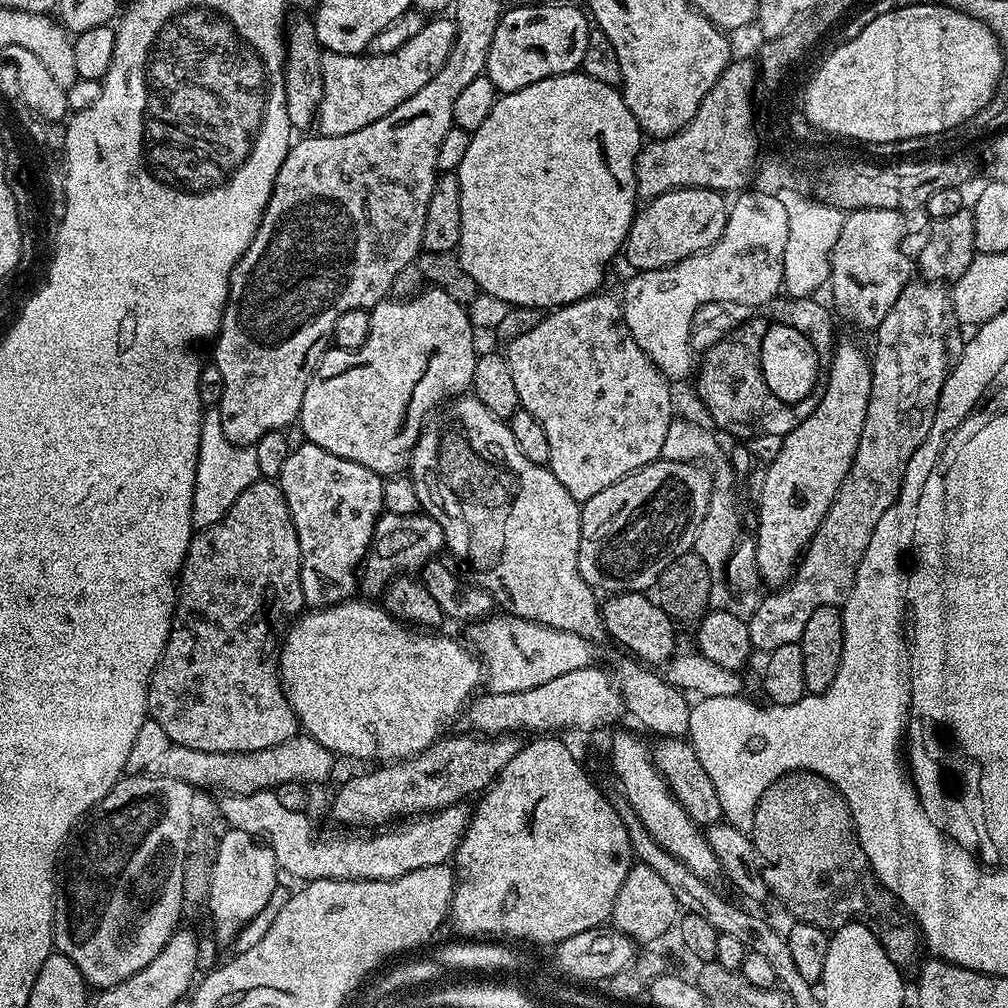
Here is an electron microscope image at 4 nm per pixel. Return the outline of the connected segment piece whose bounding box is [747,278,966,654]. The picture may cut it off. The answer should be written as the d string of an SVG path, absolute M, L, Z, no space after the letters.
M923 278L913 279L905 286L902 294L898 294L898 302L890 306L890 314L886 314L886 318L882 318L882 322L874 329L876 353L873 351L870 356L872 389L854 462L846 478L842 478L842 486L838 486L838 494L822 526L818 526L814 538L800 557L792 579L784 587L769 591L769 596L753 610L752 616L747 617L750 642L757 653L767 654L778 650L778 646L799 644L802 630L806 630L806 622L810 622L810 614L814 614L814 610L822 606L843 605L850 594L858 562L862 562L862 554L866 554L866 546L870 546L874 526L878 526L882 514L886 514L886 510L890 510L892 503L900 497L906 466L910 458L914 458L918 446L922 446L926 434L930 434L930 426L934 426L942 386L963 354L966 336L960 332L964 333L954 314L951 291L943 283Z

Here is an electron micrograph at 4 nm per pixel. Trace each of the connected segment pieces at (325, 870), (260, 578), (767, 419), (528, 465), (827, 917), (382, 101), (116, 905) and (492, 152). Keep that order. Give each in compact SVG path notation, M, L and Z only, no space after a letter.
M257 790L243 794L224 794L219 797L220 814L228 828L237 828L268 845L274 852L276 867L281 873L289 872L296 882L310 880L393 880L402 874L422 870L422 866L448 864L455 857L460 837L468 829L470 808L467 803L458 803L436 812L425 812L415 818L405 819L395 826L373 831L373 836L351 836L348 830L336 832L333 836L319 836L307 811L290 810L278 802L275 791Z
M272 478L255 480L238 498L234 506L214 526L201 528L193 535L186 550L184 565L180 568L178 591L176 594L176 613L172 615L172 629L168 635L168 645L164 648L158 666L152 671L152 681L148 684L148 715L162 730L166 730L173 744L186 746L190 750L203 752L257 752L278 746L290 737L297 735L298 721L290 702L280 684L280 666L278 657L282 637L288 631L293 620L301 615L305 607L302 586L300 585L300 543L294 522L290 518L290 506L282 494L279 483Z
M820 328L820 344L824 344L824 352L816 353L816 357L819 358L821 370L816 375L810 394L796 404L784 404L777 396L773 394L766 396L766 392L760 392L760 390L756 390L752 396L752 386L744 386L742 382L736 382L736 380L694 382L695 395L698 398L706 398L705 404L710 404L710 411L706 413L707 419L712 419L711 423L717 429L720 427L722 431L728 432L729 437L735 438L739 432L753 432L757 438L768 435L783 438L786 433L792 432L805 416L812 414L815 407L822 402L829 381L827 369L833 364L833 352L837 343L838 336L828 336L828 332L824 332L824 328Z
M464 394L459 398L449 399L435 413L435 416L436 421L433 424L432 421L425 423L420 437L416 440L410 461L410 475L414 482L414 490L418 494L420 508L427 515L432 516L434 522L438 522L438 526L442 526L447 551L461 562L467 564L468 560L469 565L467 564L467 567L470 572L470 567L472 567L473 573L471 572L471 575L476 583L492 595L493 601L499 607L500 604L504 607L501 609L505 613L520 616L524 620L529 620L535 624L550 626L554 630L570 630L570 634L578 634L582 638L593 642L599 641L599 636L602 636L604 632L604 619L600 616L602 604L599 599L596 601L597 593L582 578L582 574L576 565L578 562L578 546L580 545L581 505L572 497L570 490L566 490L566 486L562 486L562 482L558 482L558 478L554 478L551 468L530 462L530 458L526 458L526 454L522 454L522 450L518 450L518 442L514 442L514 434L509 430L507 423L499 420L494 414L490 414L490 410L486 410L486 406L482 406L482 402L478 402L475 395Z
M789 772L780 776L762 794L754 814L750 835L756 853L764 866L764 881L769 893L784 903L784 908L801 924L813 924L825 930L835 930L844 924L865 924L882 942L894 963L907 966L922 948L922 936L916 921L904 911L903 904L880 883L872 863L866 858L852 820L852 811L844 795L826 778L813 772Z
M432 18L410 38L410 42L398 46L394 54L369 56L338 54L321 51L322 102L318 113L318 132L321 136L354 134L370 122L378 122L390 110L402 106L406 98L418 94L446 62L456 38L456 21L452 18Z
M125 775L68 837L58 861L52 938L55 951L70 958L93 989L118 986L118 982L126 982L126 978L150 966L181 927L180 911L186 908L182 870L194 825L190 816L193 793L191 784L174 778Z
M583 70L551 76L517 92L503 93L497 99L494 110L490 110L486 122L482 122L482 126L478 126L478 130L471 134L470 146L455 170L462 198L462 238L458 249L462 270L470 274L479 291L494 298L502 298L502 302L517 308L555 310L593 295L599 289L596 287L604 280L608 263L623 249L632 219L638 211L636 158L642 147L642 129L634 114L630 114L621 89L606 82L598 82L598 78L590 78Z

